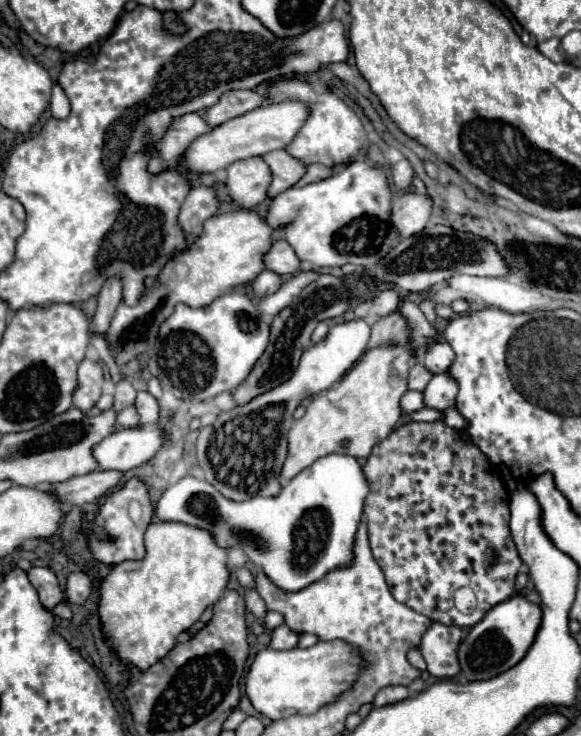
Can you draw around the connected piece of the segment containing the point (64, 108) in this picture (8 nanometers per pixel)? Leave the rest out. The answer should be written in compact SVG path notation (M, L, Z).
M54 83L54 87L52 87L50 111L52 111L52 117L56 117L56 119L66 119L70 115L70 101L58 83Z

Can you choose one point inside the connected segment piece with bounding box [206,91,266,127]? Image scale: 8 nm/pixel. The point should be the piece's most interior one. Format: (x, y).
(236, 103)

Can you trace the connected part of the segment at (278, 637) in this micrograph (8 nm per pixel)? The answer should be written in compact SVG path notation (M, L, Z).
M280 625L272 631L270 647L272 649L294 649L298 645L298 639L300 639L300 635L294 633L288 625Z

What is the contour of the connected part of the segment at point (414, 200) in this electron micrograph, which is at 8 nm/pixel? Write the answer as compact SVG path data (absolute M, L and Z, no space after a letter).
M416 191L402 193L392 201L392 225L402 237L416 235L424 229L432 213L430 195L420 195Z

